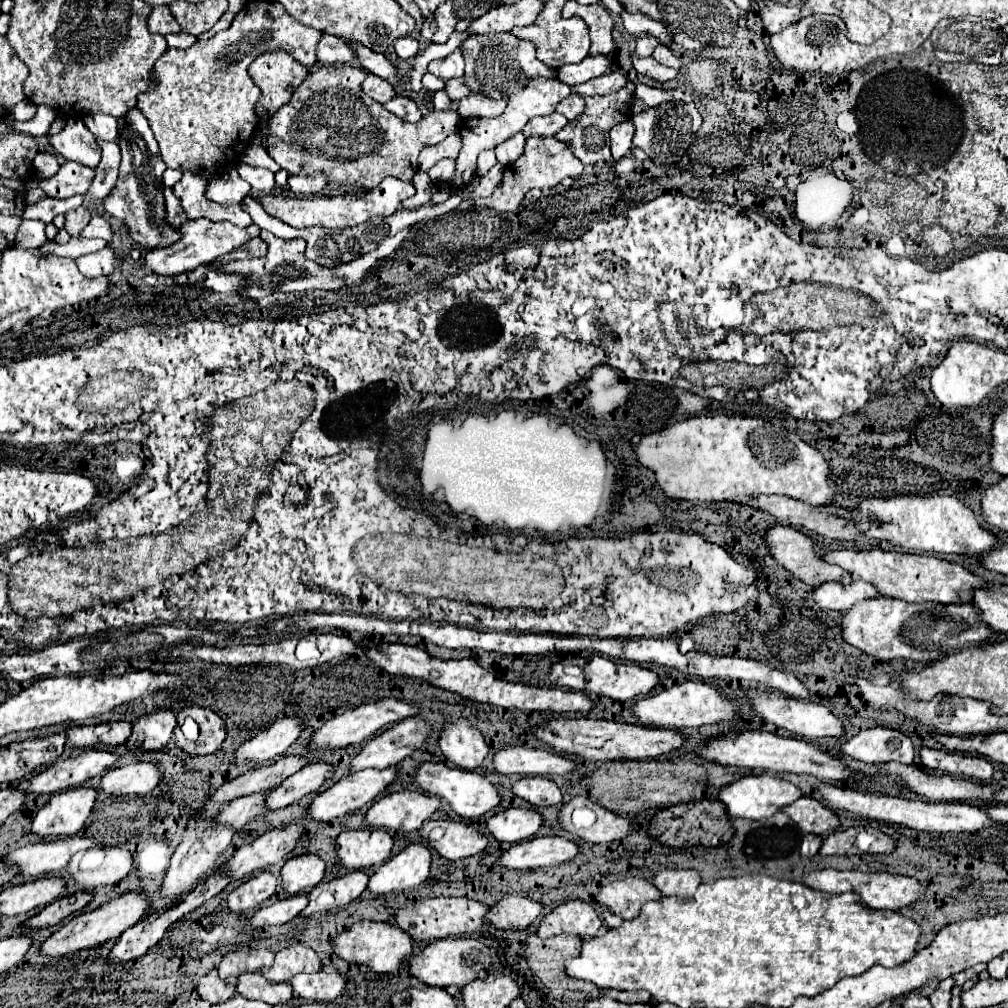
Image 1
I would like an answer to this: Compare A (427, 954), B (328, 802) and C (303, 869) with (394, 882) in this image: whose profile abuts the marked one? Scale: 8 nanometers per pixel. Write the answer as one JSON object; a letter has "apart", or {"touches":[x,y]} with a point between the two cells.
{"A":"apart","B":"apart","C":"apart"}

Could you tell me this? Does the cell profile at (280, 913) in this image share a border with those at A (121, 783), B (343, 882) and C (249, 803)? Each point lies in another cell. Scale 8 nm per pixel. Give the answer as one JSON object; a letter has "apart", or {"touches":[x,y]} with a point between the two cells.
{"A":"apart","B":{"touches":[307,903]},"C":"apart"}

